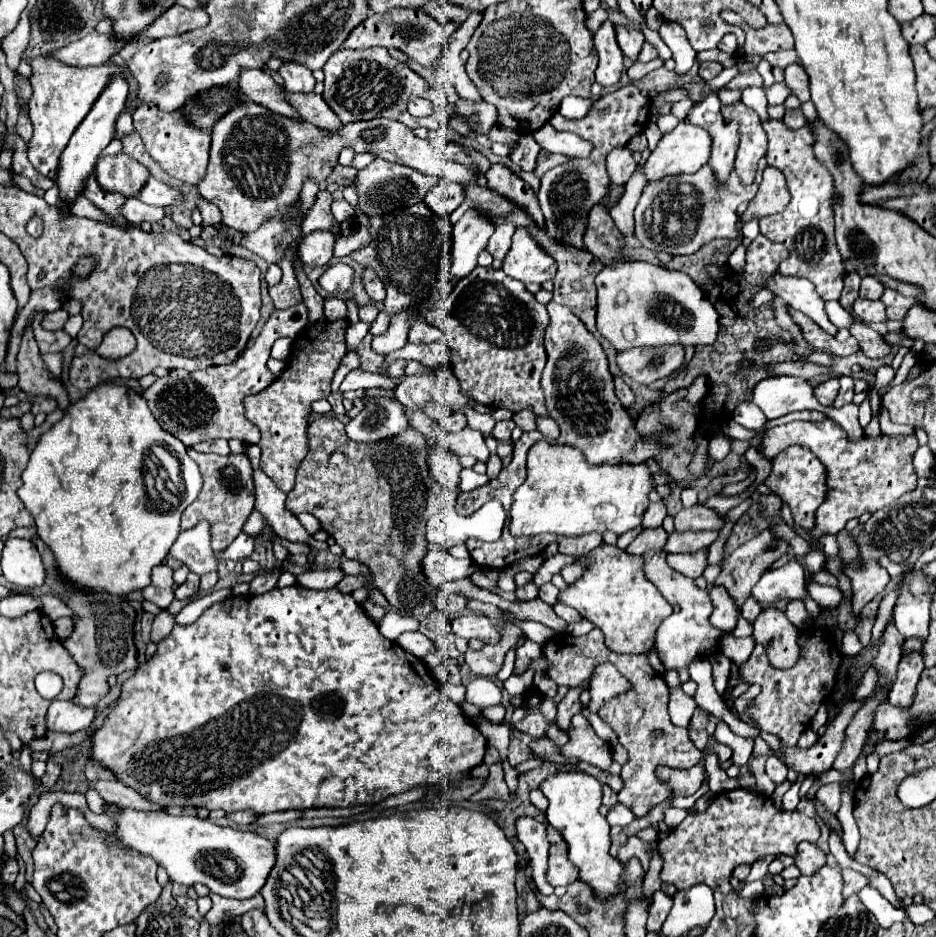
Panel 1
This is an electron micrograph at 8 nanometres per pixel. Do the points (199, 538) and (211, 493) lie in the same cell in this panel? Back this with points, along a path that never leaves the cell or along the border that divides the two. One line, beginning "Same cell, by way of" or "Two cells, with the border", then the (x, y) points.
Two cells, with the border (181, 531), (194, 529), (194, 526), (203, 521), (208, 522), (211, 538), (210, 546), (215, 552)

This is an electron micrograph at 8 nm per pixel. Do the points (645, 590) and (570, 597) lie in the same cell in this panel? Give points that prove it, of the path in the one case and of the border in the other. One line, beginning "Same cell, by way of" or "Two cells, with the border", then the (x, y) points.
Same cell, by way of (623, 597)

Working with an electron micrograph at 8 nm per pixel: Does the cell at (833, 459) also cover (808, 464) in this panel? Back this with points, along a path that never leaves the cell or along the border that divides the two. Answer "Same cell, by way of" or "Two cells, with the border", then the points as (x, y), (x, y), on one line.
Two cells, with the border (770, 459), (775, 458), (789, 445), (802, 445), (809, 448), (820, 459), (820, 462), (824, 463), (828, 473), (827, 498), (822, 502)

